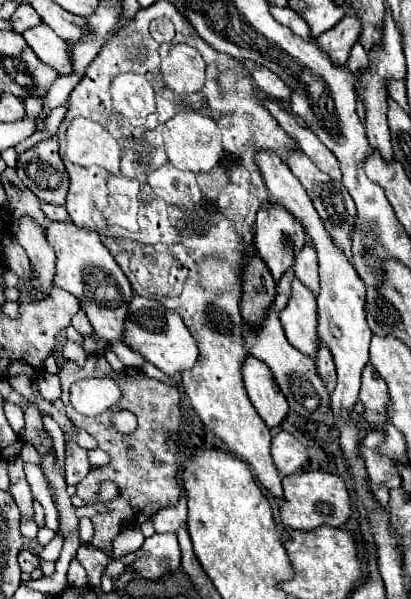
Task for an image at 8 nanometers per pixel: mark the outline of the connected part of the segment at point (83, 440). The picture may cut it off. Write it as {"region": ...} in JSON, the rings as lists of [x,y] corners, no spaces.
{"region":[[[74,426],[74,433],[77,444],[87,450],[97,448],[97,441],[89,435],[85,430]]]}

